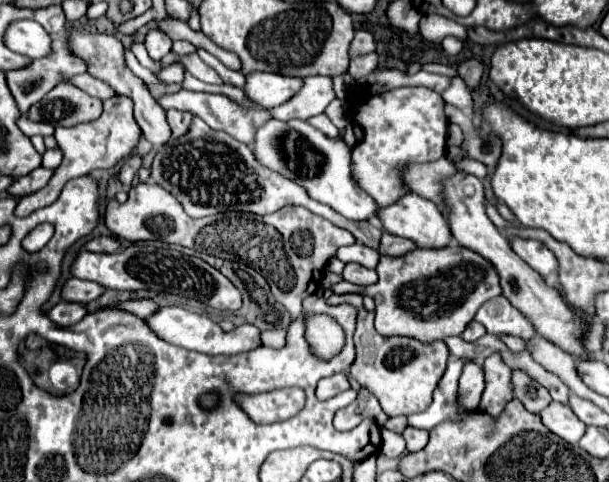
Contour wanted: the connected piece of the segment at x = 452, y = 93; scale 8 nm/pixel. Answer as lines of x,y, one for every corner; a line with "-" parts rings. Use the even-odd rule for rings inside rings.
459,77
451,79
451,87
443,93
443,99
445,99
449,105
457,107
457,109
467,109
467,107
473,107
473,97
471,97
471,91
467,89
467,85
465,85

